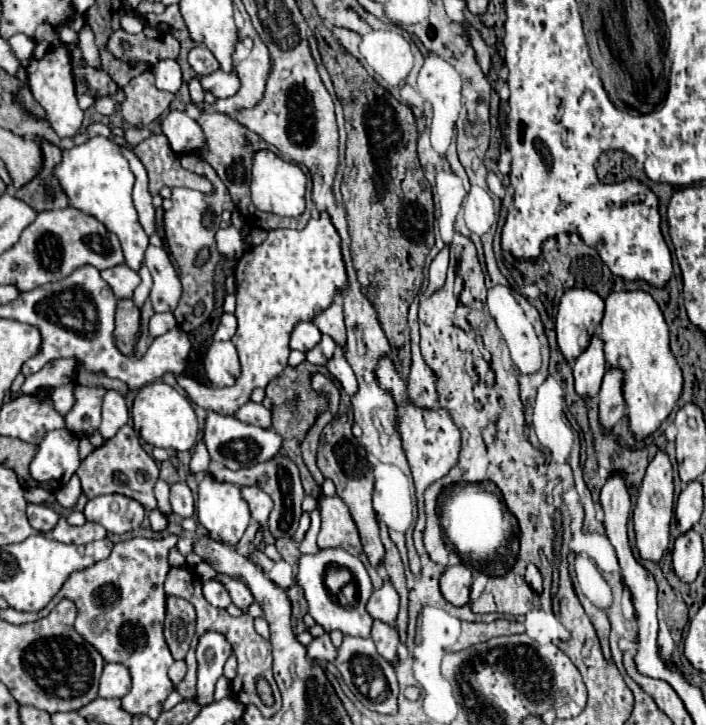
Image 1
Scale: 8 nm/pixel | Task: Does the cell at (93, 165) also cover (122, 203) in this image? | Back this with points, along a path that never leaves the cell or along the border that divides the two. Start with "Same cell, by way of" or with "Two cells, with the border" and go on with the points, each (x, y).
Same cell, by way of (107, 180)

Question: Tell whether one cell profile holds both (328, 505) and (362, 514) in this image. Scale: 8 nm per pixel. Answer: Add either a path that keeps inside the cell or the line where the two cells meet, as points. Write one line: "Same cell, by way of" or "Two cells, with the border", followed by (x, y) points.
Two cells, with the border (337, 494), (340, 499), (346, 502), (352, 514), (352, 519), (356, 522), (364, 553), (367, 555), (370, 565), (374, 569), (378, 569)

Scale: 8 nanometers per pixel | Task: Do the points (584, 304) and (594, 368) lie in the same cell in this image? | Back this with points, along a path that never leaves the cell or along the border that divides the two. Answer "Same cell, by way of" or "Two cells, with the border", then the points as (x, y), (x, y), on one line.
Two cells, with the border (574, 362), (576, 357), (581, 355), (584, 349), (588, 347), (592, 337), (598, 333)

